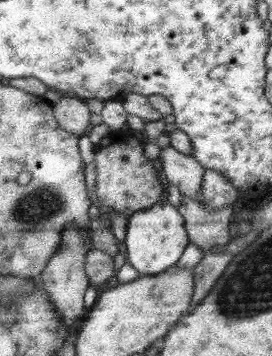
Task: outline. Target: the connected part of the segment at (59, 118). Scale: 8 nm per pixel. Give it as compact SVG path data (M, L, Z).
M64 94L53 106L54 118L64 131L79 137L88 134L92 113L84 99Z

